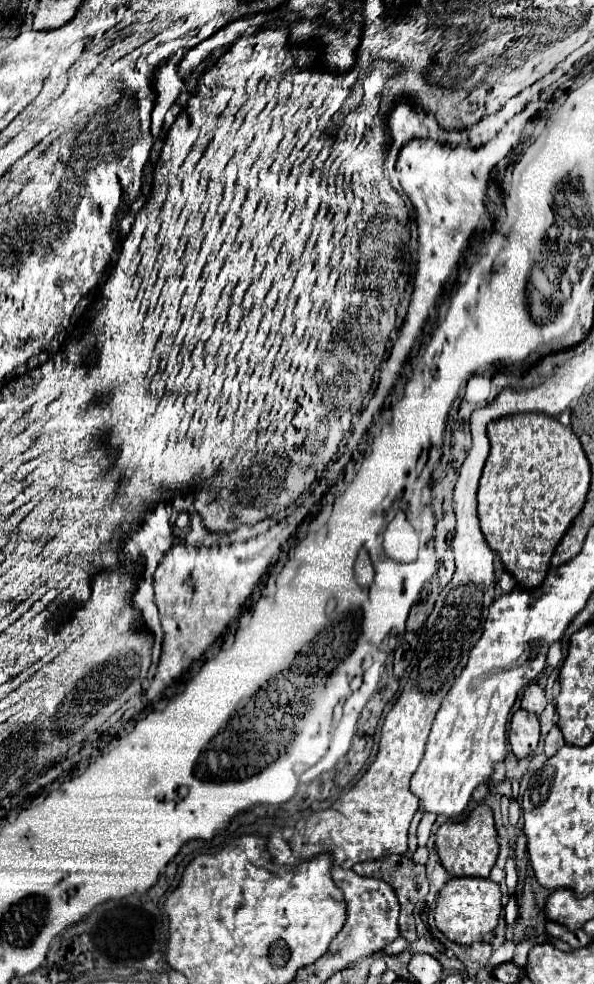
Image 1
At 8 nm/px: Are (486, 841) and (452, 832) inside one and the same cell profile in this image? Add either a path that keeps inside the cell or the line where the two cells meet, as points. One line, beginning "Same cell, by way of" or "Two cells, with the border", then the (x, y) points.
Same cell, by way of (480, 840), (464, 838)

